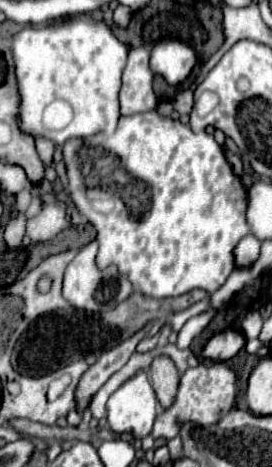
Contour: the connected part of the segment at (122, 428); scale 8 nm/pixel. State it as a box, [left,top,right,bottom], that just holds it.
[106,371,158,439]

